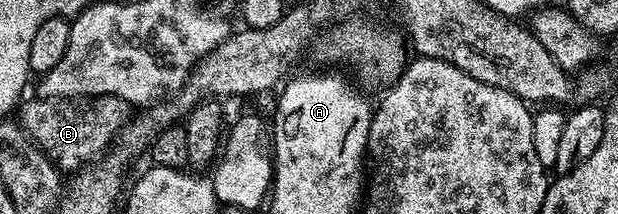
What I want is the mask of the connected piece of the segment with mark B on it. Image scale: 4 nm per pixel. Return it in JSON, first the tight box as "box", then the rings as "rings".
{"box":[18,96,130,174],"rings":[[[117,96],[35,99],[25,99],[19,105],[18,123],[28,139],[40,149],[43,159],[64,174],[75,174],[99,161],[117,143],[130,120],[130,105]]]}

